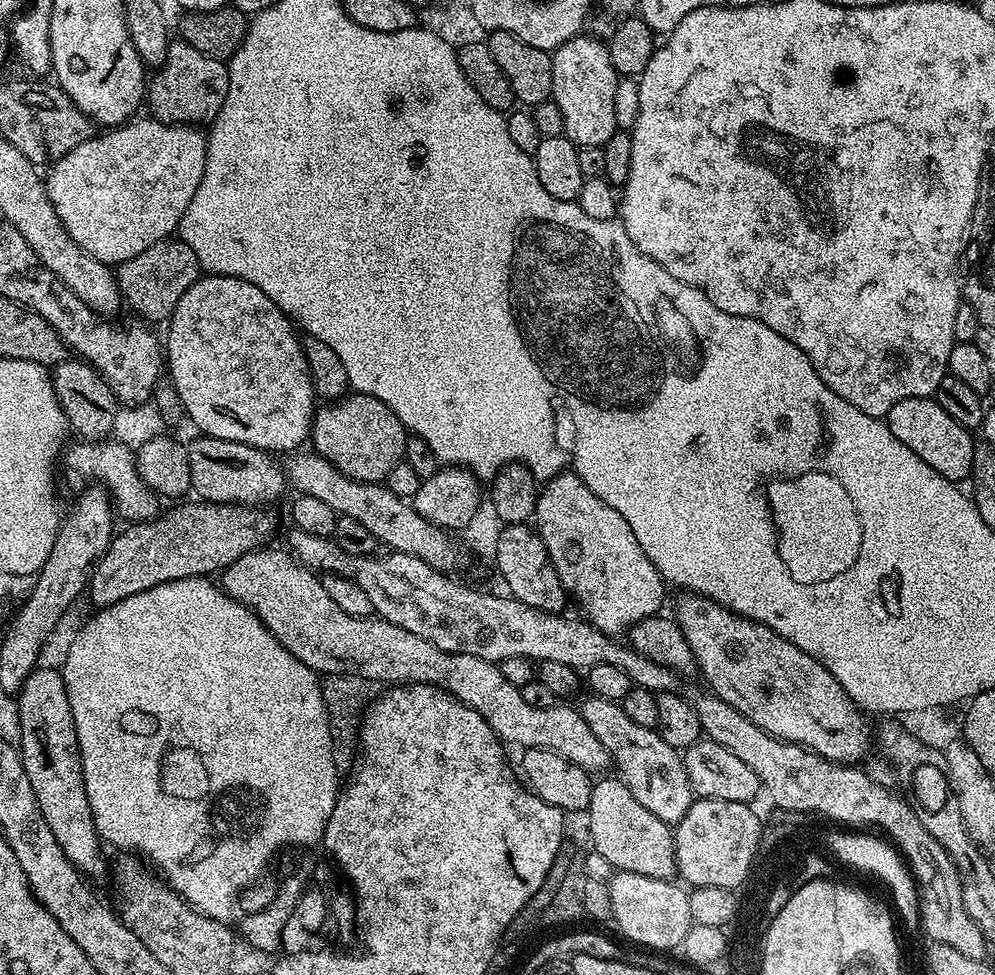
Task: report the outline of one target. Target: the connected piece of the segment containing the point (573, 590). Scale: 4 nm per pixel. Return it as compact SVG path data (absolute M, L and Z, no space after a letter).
M565 470L558 476L553 476L539 489L536 498L536 515L534 517L535 531L542 538L542 542L548 551L550 562L554 566L554 570L558 574L558 578L562 582L565 593L569 597L576 596L576 600L580 603L580 608L588 623L593 624L598 630L602 630L607 636L613 638L623 637L623 632L627 628L632 628L635 624L639 625L646 618L657 615L661 611L660 608L664 604L664 591L666 585L660 576L660 571L654 566L654 562L650 562L650 558L646 558L646 550L642 550L642 546L638 546L638 538L634 538L634 530L630 530L630 526L626 522L626 518L622 518L622 514L618 514L618 510L614 510L614 506L606 506L606 502L602 502L602 498L598 498L594 494L594 490L590 490L590 486L586 486L586 482L582 482L582 478L578 478L575 472Z

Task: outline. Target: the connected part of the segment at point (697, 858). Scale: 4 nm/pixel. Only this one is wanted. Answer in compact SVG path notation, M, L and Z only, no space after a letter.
M696 798L686 810L685 816L675 824L676 870L685 885L692 888L730 888L743 882L744 871L748 860L751 860L756 840L728 840L730 816L734 816L734 812L736 802L726 802L722 798Z

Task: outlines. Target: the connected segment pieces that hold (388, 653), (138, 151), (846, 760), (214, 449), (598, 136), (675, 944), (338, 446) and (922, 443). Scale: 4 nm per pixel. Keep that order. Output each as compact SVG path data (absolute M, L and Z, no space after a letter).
M265 546L257 548L254 552L247 552L242 554L242 558L238 558L231 566L224 569L222 575L219 577L218 583L224 592L232 600L236 600L240 604L245 604L250 611L253 612L259 620L264 623L264 627L268 629L270 634L274 634L274 638L289 652L294 658L302 661L310 671L323 674L328 678L355 678L365 682L373 682L377 680L378 683L384 684L380 686L403 686L406 684L433 684L438 690L444 689L458 697L466 706L470 706L474 710L478 710L478 714L482 714L482 718L486 718L486 722L497 736L505 745L517 744L526 748L545 748L546 750L554 750L554 754L562 754L562 758L566 758L570 762L574 762L574 766L582 766L590 774L600 774L604 767L609 767L610 759L609 754L598 738L594 736L590 727L583 720L582 714L575 707L568 705L568 702L557 702L554 706L546 706L546 710L538 710L538 706L530 706L527 702L522 702L522 694L519 687L512 685L508 682L502 674L499 663L487 660L486 658L474 658L474 654L458 654L457 652L447 652L446 650L438 650L434 646L434 642L426 642L426 638L418 638L418 634L410 634L410 630L402 630L402 626L394 626L388 620L379 618L369 618L366 616L351 616L346 614L346 610L341 610L339 606L334 603L334 598L330 598L330 594L326 594L326 586L323 579L317 573L313 572L311 568L304 567L299 560L293 558L283 547L272 548L273 546Z
M133 118L127 124L113 127L105 136L93 134L86 142L82 142L70 154L66 154L55 164L51 165L46 172L46 187L48 196L52 199L54 210L58 218L64 224L64 229L78 242L78 246L86 254L90 254L96 260L101 260L103 264L109 266L119 266L127 262L128 259L134 258L135 255L142 254L143 251L149 250L160 240L167 240L179 229L180 219L186 214L190 206L190 198L194 198L194 190L198 190L198 182L202 182L202 174L206 170L206 150L208 149L207 135L199 127L189 126L187 124L163 124L162 121L155 118L140 120Z
M684 594L681 597L676 604L674 619L680 626L682 640L688 645L691 659L694 664L696 660L705 682L712 687L709 688L711 695L734 706L734 710L750 718L750 722L766 730L766 734L777 736L791 744L802 744L814 754L832 760L835 764L852 766L869 755L868 740L870 744L874 736L873 729L868 729L869 717L856 707L846 690L842 690L838 678L834 678L834 674L830 674L830 670L826 670L822 662L810 658L806 650L798 650L794 642L770 630L770 626L740 616L714 602L709 596Z
M197 435L193 444L187 445L190 458L192 492L201 501L210 504L247 504L272 506L286 489L286 472L273 453L262 448L252 448L237 440L223 440L213 436Z
M587 34L576 36L573 40L567 40L552 53L552 69L554 70L554 82L552 83L550 99L556 103L558 110L562 110L564 135L579 149L586 146L603 148L604 144L610 142L612 135L618 131L614 118L614 90L618 77L610 62L607 43L603 39Z
M616 870L607 885L610 890L612 920L620 927L626 939L644 948L679 949L680 943L693 926L688 892L679 883Z
M348 394L317 407L312 418L310 444L316 455L325 456L333 466L342 470L342 474L358 482L379 484L387 481L390 470L404 458L408 437L404 424L390 406L378 402L373 396Z
M911 396L898 406L889 410L886 423L889 430L902 442L902 446L910 446L926 466L934 466L942 478L953 482L964 482L971 477L972 463L974 462L974 450L976 444L972 440L973 433L967 428L963 428L942 406L938 406L935 398L926 396Z

